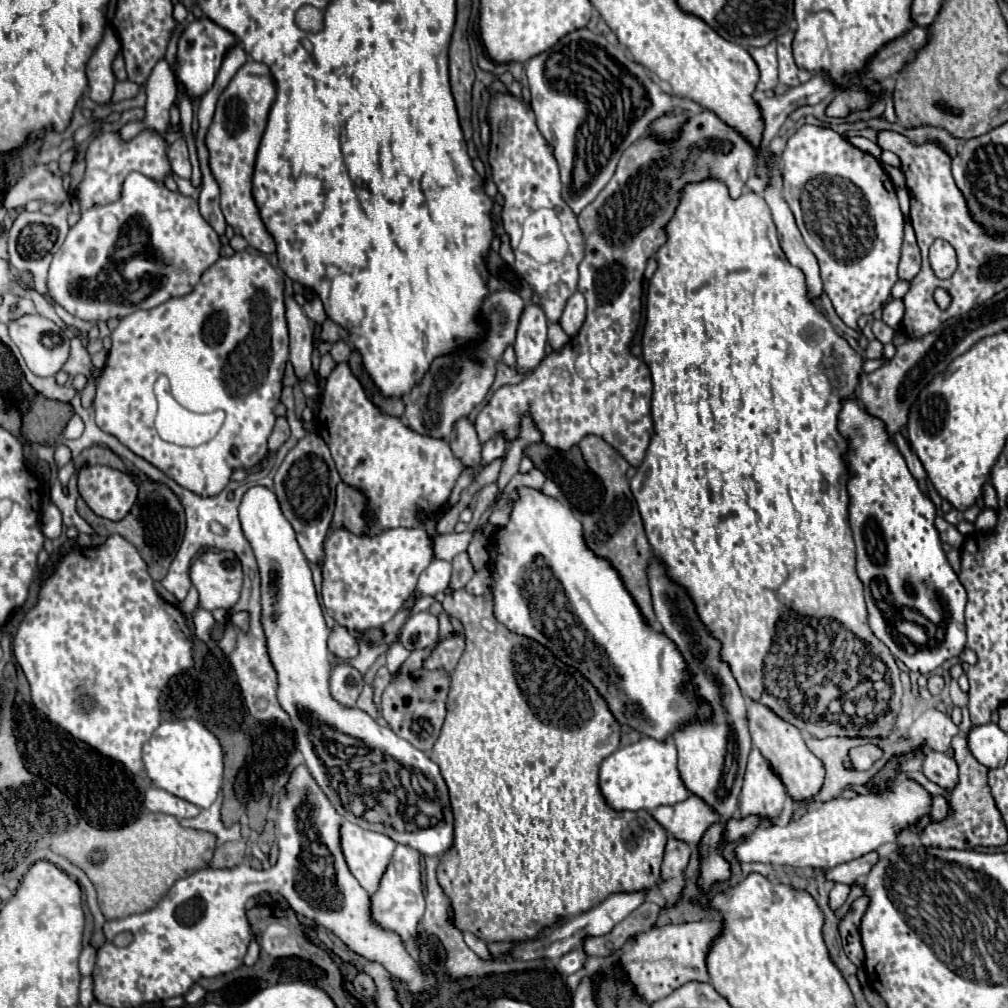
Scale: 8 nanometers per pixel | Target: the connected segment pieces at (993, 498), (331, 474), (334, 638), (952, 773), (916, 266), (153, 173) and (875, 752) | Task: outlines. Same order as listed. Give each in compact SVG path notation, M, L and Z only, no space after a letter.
M990 481L984 485L984 503L990 509L998 509L998 495L996 495L996 489L992 487Z
M308 433L304 439L300 439L274 475L274 493L278 497L280 509L294 527L298 545L308 557L308 561L322 561L324 557L322 541L330 529L338 483L340 475L336 471L326 443L318 433Z
M334 625L334 629L330 631L330 639L328 639L328 649L340 657L340 659L352 659L358 655L358 641L348 633L346 627L342 625Z
M928 751L922 763L922 773L944 789L954 789L958 783L958 767L952 757L938 751Z
M906 223L906 227L904 227L902 259L900 259L900 267L898 267L898 277L900 279L906 279L906 281L912 281L918 271L920 271L920 249L916 245L914 229L910 227L910 223Z
M142 131L138 137L134 137L128 143L120 143L118 133L104 133L100 137L92 139L90 145L88 145L88 153L86 153L84 181L74 191L74 195L80 201L80 207L88 209L96 203L104 205L104 203L116 201L120 197L122 181L126 179L126 175L130 171L144 173L144 175L156 179L158 183L162 183L164 175L170 173L170 163L168 163L168 157L166 157L166 143L156 133Z
M864 745L850 751L850 761L856 769L868 769L880 755L882 751L876 745Z

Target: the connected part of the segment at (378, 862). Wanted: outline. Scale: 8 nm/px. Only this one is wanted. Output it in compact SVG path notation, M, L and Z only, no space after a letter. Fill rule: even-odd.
M346 821L340 829L340 845L350 873L368 893L374 893L396 843L382 833Z

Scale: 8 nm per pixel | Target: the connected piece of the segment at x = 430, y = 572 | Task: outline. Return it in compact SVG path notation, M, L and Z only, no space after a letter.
M432 559L432 563L422 571L418 579L418 591L422 595L436 595L438 591L446 591L450 583L452 565L442 559Z

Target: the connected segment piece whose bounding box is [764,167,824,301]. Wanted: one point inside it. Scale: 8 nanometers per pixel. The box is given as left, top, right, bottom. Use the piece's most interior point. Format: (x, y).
(791, 241)

